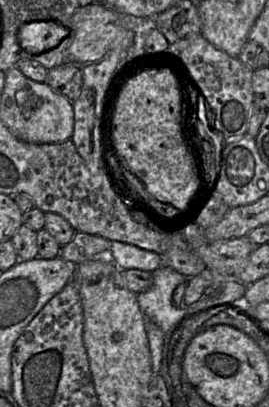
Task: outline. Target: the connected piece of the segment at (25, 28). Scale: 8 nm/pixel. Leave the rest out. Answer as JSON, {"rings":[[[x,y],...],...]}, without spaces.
{"rings":[[[54,20],[23,24],[17,33],[20,47],[32,55],[56,48],[68,36],[69,29]]]}

